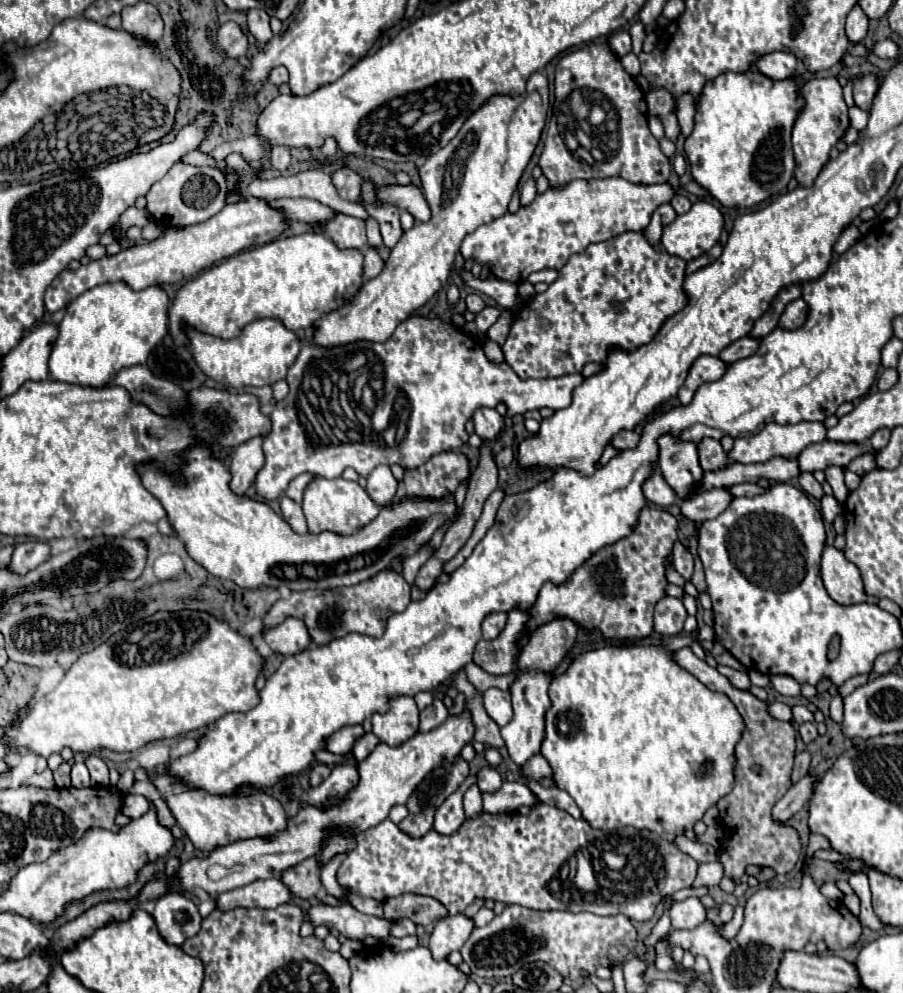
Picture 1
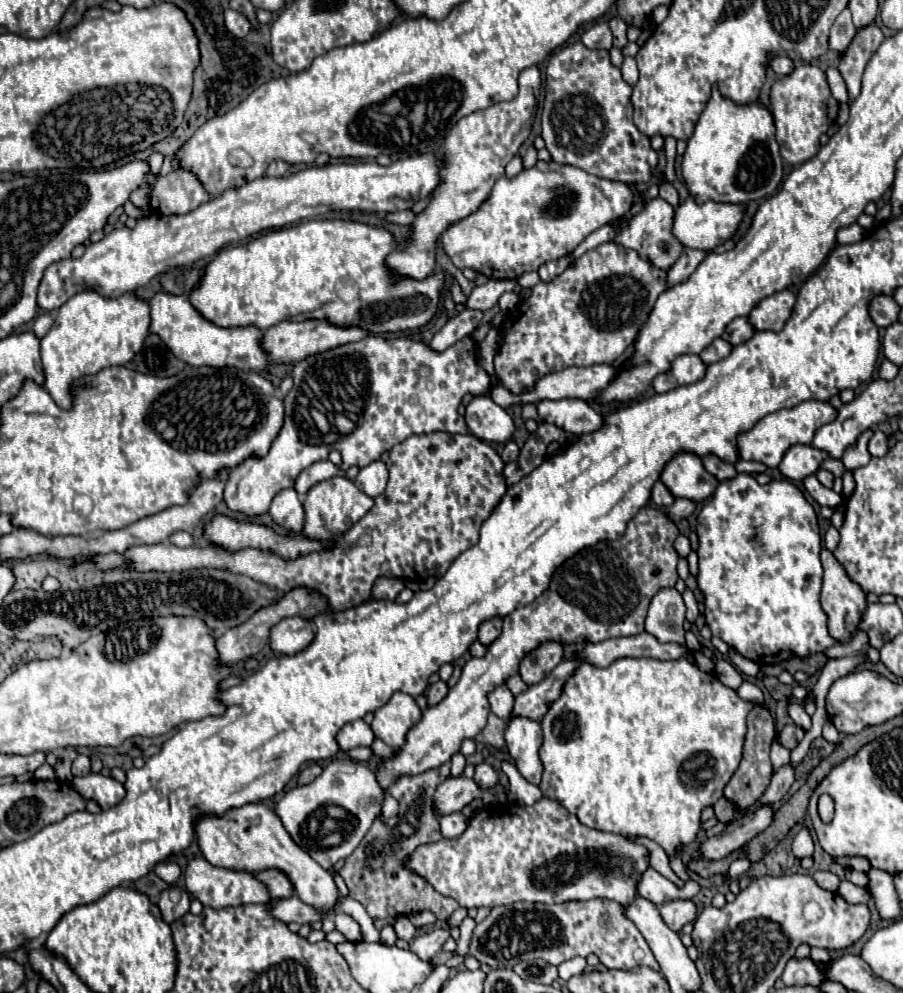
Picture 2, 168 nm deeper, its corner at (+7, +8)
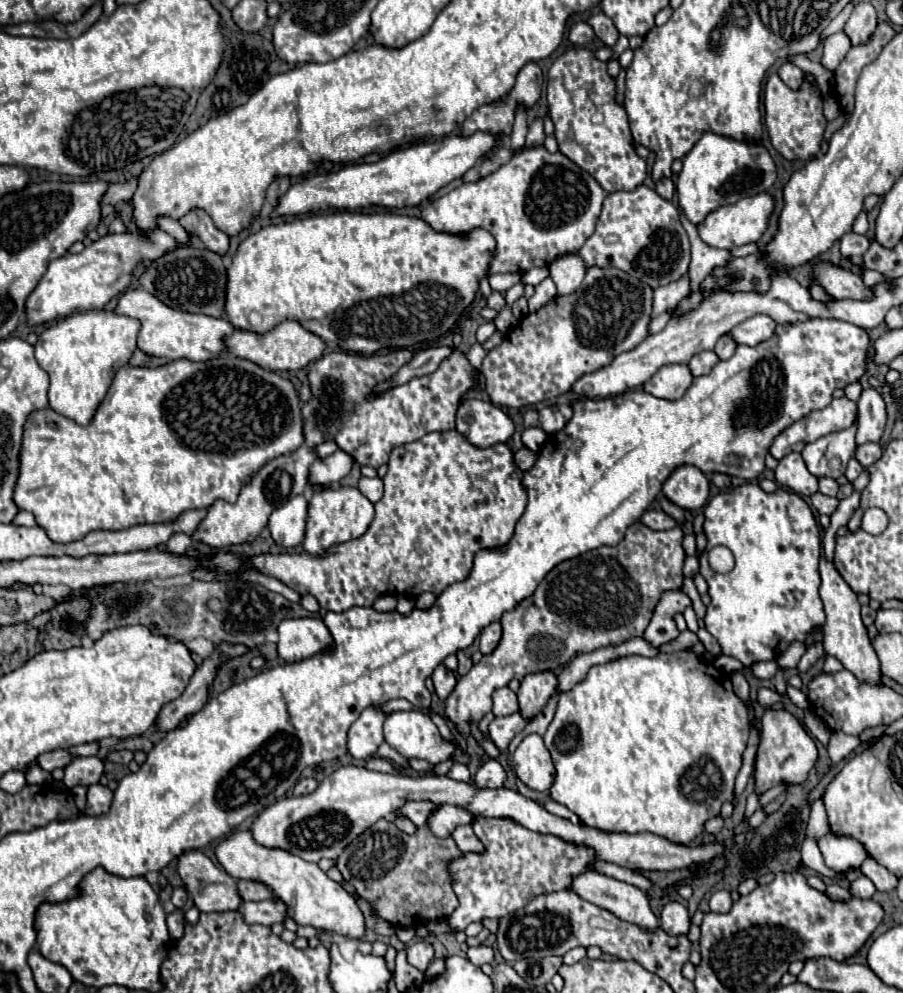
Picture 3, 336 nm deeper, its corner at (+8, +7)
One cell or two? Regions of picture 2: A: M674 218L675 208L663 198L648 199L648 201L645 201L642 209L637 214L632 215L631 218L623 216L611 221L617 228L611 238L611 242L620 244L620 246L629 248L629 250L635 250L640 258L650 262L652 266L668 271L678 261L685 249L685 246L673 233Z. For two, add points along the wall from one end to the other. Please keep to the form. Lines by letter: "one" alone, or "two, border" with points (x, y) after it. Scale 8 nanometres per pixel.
A: one

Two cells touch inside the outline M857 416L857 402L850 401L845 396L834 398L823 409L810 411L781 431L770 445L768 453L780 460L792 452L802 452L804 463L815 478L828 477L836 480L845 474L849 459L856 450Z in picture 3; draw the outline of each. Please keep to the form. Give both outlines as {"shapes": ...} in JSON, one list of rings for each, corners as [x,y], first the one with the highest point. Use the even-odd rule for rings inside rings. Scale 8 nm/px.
{"shapes":[[[[847,397],[834,398],[823,409],[807,413],[802,419],[781,431],[768,449],[773,458],[780,460],[792,452],[802,452],[804,447],[832,432],[842,431],[856,422],[857,402]]],[[[857,423],[842,431],[832,432],[804,447],[802,457],[815,478],[837,479],[845,474],[849,459],[856,450]]]]}

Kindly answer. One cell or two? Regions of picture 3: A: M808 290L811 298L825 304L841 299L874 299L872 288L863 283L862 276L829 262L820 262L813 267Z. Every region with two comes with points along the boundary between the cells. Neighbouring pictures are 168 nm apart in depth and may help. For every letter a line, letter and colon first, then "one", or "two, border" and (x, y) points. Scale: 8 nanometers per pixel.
A: two, border (811, 283), (818, 284), (835, 299)

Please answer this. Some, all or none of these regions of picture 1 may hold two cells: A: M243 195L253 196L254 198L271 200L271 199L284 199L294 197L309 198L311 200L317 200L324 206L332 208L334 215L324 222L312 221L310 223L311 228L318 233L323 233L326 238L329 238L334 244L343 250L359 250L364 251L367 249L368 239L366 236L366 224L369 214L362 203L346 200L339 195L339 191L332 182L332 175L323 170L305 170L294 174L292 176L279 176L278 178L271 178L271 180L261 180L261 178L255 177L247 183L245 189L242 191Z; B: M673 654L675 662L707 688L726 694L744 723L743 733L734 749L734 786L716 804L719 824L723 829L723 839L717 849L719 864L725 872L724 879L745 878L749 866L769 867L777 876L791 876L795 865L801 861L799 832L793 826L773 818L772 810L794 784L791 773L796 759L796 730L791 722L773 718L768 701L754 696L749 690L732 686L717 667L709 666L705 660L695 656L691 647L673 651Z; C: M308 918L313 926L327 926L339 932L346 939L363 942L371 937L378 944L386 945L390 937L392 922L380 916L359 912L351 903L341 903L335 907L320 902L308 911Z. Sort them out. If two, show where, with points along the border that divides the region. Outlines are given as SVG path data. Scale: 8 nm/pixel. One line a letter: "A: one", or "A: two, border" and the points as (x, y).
A: two, border (334, 211), (343, 211), (364, 221)
B: one
C: one

